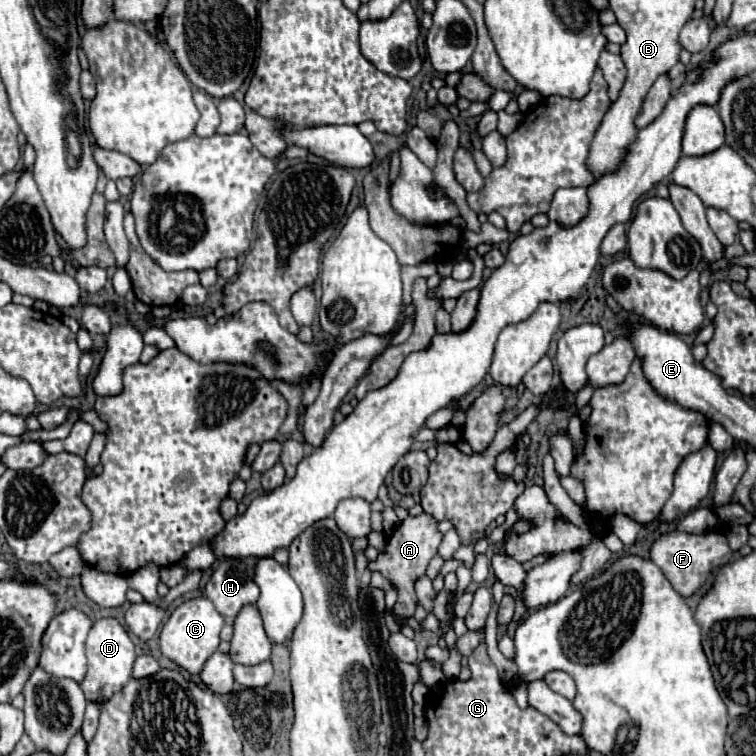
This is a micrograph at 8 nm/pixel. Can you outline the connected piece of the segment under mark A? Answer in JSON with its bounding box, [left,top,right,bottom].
[370,514,442,618]

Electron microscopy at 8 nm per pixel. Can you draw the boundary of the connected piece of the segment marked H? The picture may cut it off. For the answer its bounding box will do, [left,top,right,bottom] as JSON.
[204,558,258,618]

